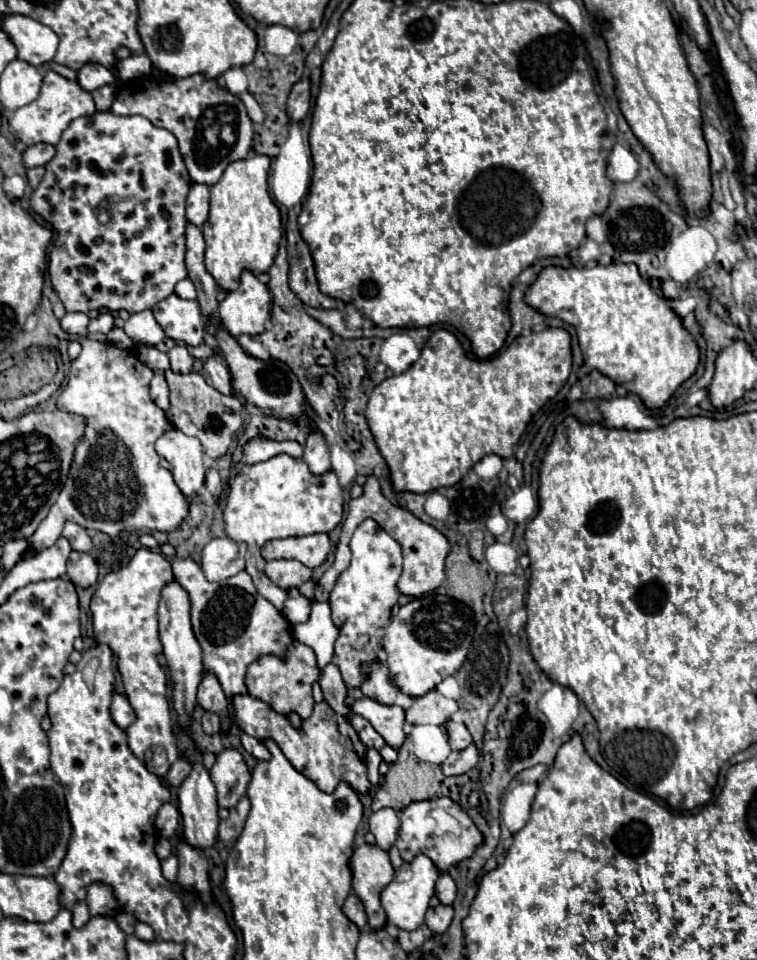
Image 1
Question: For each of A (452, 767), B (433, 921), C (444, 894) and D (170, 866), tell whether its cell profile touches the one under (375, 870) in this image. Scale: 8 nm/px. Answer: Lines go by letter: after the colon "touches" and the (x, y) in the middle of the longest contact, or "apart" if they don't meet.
A: apart
B: apart
C: apart
D: apart

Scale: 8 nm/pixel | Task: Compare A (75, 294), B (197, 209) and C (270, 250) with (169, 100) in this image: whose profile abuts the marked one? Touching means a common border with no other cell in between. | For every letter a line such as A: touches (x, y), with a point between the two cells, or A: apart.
A: touches (162, 128)
B: touches (200, 183)
C: touches (225, 168)

